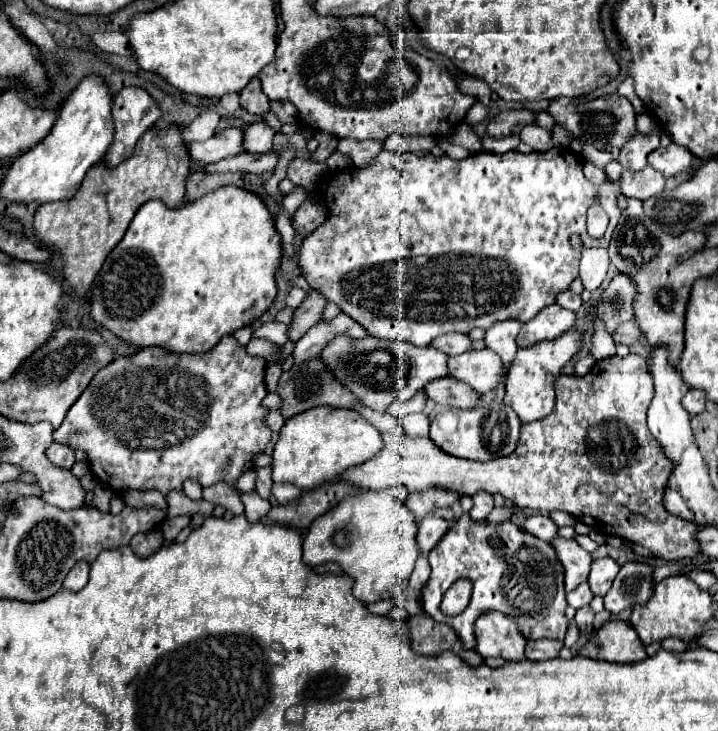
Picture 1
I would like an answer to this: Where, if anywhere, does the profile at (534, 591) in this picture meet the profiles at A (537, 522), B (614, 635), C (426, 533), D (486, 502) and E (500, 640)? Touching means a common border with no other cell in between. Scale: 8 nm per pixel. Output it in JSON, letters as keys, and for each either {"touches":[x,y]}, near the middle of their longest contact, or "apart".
{"A":{"touches":[535,536]},"B":"apart","C":{"touches":[441,538]},"D":{"touches":[474,522]},"E":{"touches":[501,613]}}

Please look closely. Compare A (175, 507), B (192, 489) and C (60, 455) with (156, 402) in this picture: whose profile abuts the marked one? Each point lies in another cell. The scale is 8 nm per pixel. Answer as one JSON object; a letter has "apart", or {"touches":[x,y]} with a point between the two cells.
{"A":{"touches":[173,489]},"B":{"touches":[195,479]},"C":{"touches":[65,443]}}

